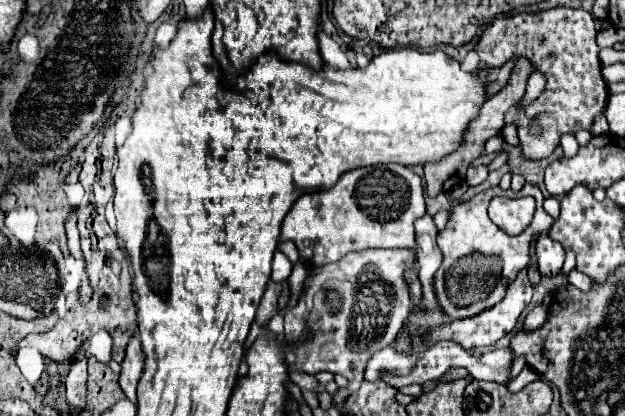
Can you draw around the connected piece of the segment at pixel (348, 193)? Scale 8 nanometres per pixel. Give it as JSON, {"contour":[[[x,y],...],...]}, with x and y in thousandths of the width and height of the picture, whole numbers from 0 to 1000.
{"contour":[[[640,394],[582,399],[550,413],[525,457],[480,471],[451,534],[448,579],[470,582],[483,625],[515,639],[566,601],[662,596],[662,534],[678,514],[678,452],[669,418]]]}

